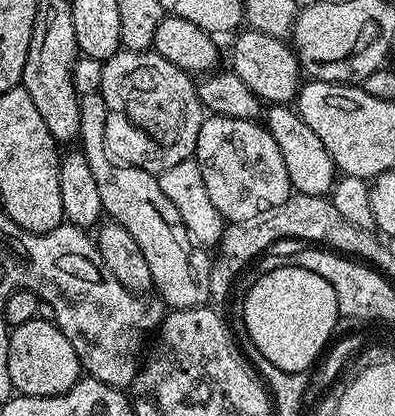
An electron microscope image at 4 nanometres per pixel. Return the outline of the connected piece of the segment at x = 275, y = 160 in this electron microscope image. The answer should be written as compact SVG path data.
M208 115L202 129L198 129L198 145L194 156L198 169L202 169L202 181L206 181L206 193L214 209L228 223L251 221L270 209L278 209L292 196L292 182L286 173L286 161L278 153L274 137L270 137L267 126L250 119L235 119L221 115Z

